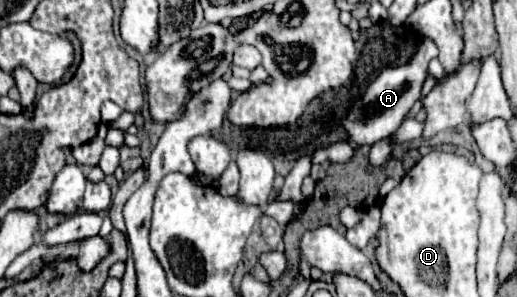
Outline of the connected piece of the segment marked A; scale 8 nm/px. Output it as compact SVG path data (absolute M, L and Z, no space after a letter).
M423 37L414 58L406 66L382 70L378 74L378 78L368 86L366 94L354 104L354 108L348 112L348 116L344 120L344 126L346 126L346 132L350 134L350 138L356 144L364 146L364 144L372 144L372 142L378 142L378 140L394 134L398 130L398 126L402 124L402 120L406 118L406 114L410 112L412 104L420 98L420 90L426 80L429 62L438 56L439 50L436 44L431 39Z

